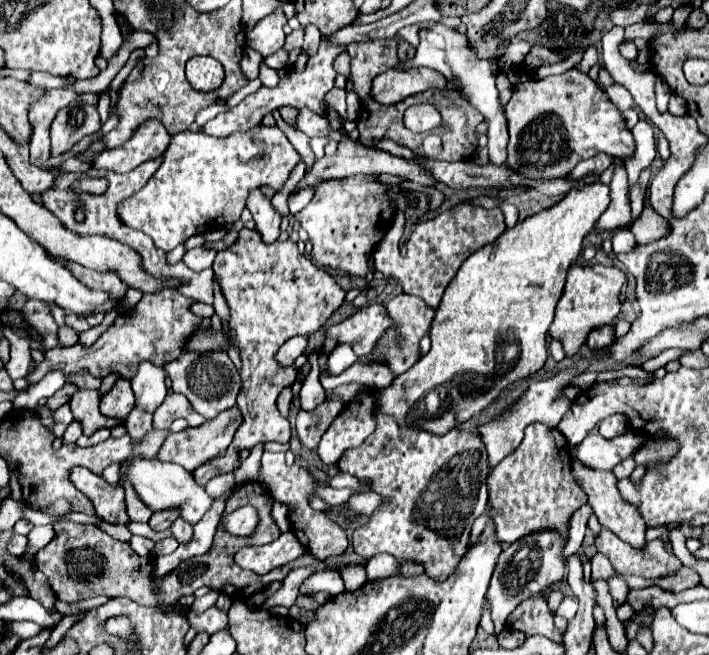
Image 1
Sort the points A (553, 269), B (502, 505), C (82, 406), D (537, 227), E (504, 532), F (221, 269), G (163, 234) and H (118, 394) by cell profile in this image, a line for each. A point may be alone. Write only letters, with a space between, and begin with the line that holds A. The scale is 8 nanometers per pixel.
A D
B E
C
F
G
H

